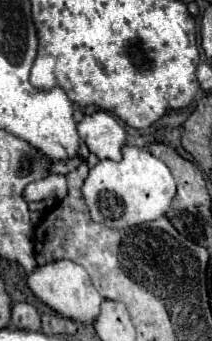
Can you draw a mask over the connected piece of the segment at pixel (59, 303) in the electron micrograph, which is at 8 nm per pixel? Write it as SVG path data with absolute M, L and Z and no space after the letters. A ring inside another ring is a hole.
M67 259L53 261L53 263L39 267L37 271L33 271L29 275L27 285L41 303L51 307L59 315L67 315L67 319L75 319L75 321L81 321L81 323L93 323L97 319L99 307L103 303L103 297L93 287L87 271L81 265L67 261Z

